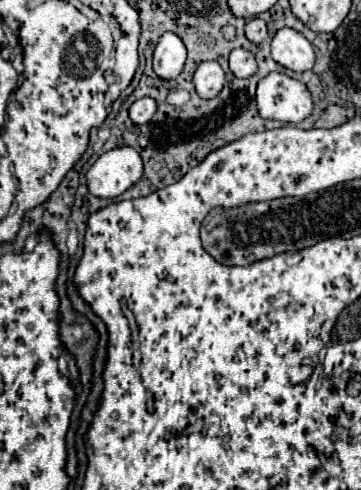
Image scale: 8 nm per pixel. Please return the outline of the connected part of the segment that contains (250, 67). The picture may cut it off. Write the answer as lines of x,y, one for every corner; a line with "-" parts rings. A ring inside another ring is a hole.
238,47
230,53
230,71
236,77
250,77
256,73
256,69
258,65
256,65
256,57
252,51

